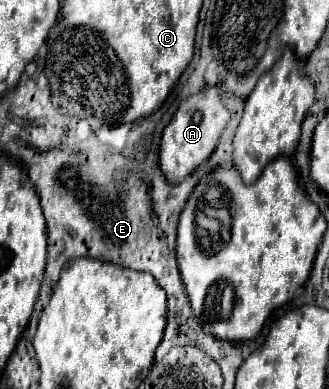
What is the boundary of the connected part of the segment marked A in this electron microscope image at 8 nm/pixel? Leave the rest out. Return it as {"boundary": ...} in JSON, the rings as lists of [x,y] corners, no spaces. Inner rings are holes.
{"boundary":[[[204,86],[200,92],[180,100],[178,110],[174,112],[172,120],[162,132],[162,144],[160,144],[160,170],[164,176],[172,182],[182,182],[188,174],[194,172],[216,148],[218,138],[222,130],[226,128],[230,120],[230,112],[226,110],[222,102],[222,88],[216,86]]]}

